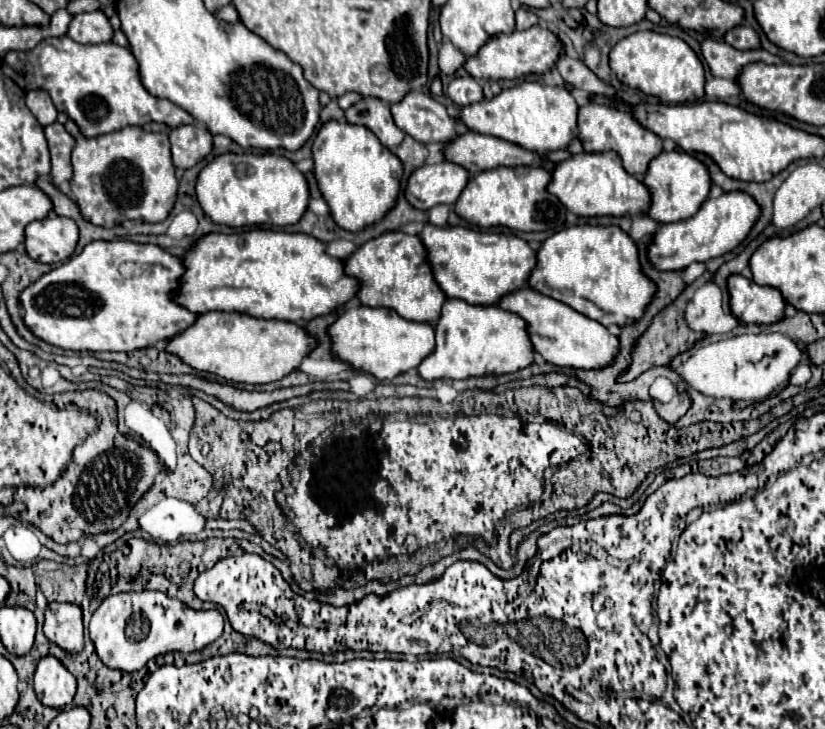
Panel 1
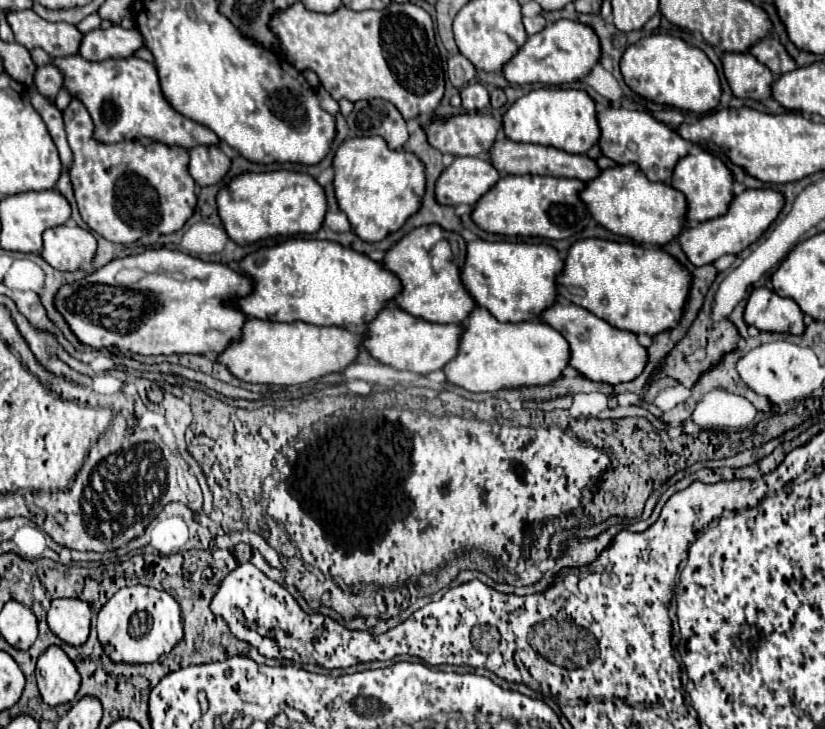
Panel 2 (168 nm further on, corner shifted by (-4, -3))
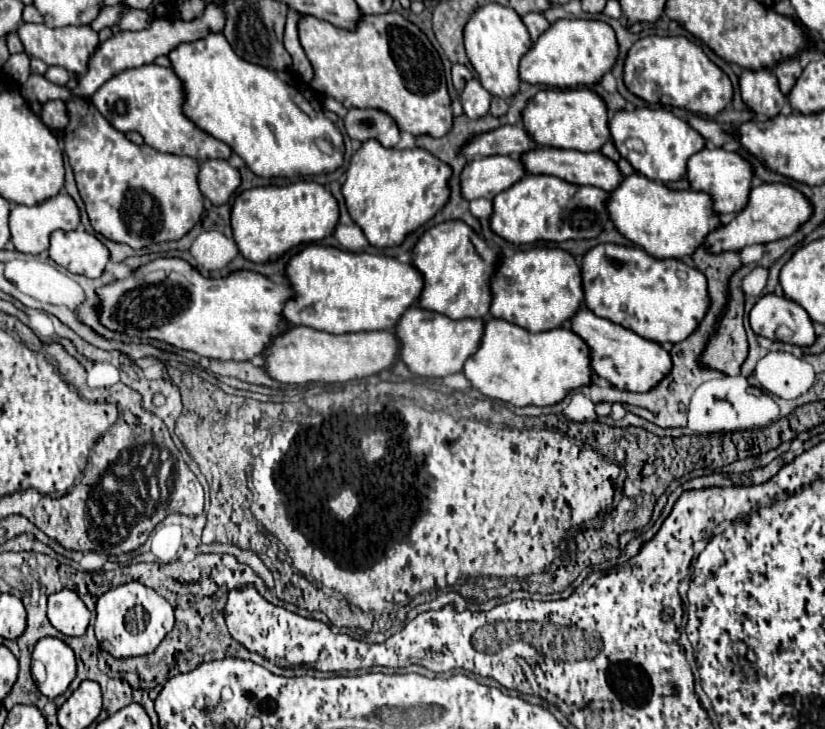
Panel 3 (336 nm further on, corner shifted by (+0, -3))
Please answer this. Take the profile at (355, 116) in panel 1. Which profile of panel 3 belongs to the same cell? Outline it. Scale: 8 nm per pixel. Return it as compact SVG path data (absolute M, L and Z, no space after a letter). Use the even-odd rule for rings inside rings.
M349 109L345 129L347 135L357 141L377 139L383 147L395 147L399 143L399 127L395 119L379 109Z

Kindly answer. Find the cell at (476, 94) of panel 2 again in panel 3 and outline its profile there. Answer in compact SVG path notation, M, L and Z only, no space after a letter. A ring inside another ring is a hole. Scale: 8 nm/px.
M471 79L461 93L463 111L469 119L479 119L479 117L487 115L489 113L489 101L491 101L491 93L485 91L485 87L477 79Z

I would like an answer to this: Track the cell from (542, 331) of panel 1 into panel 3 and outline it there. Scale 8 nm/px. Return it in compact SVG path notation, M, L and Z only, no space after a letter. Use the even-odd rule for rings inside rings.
M579 309L571 317L571 331L579 335L589 347L589 363L593 371L611 381L613 387L623 391L649 391L653 383L659 383L669 373L669 351L665 351L655 341L643 339L637 333L615 325L607 319L593 315L589 309Z

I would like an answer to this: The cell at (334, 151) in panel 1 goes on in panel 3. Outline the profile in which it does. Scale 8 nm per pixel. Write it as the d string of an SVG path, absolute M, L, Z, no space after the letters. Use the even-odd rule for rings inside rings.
M369 139L353 153L345 175L347 179L341 193L347 211L373 247L393 247L403 243L407 233L431 219L449 197L449 165L419 147L387 149L379 141Z

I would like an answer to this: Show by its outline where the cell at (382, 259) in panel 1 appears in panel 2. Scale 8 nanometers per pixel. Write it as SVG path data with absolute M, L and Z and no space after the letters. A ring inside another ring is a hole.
M435 223L413 229L385 257L385 267L393 271L403 283L403 291L395 297L395 303L403 311L425 321L463 323L469 317L469 311L477 307L475 299L469 295L461 281L465 247L467 243L461 235L437 227Z

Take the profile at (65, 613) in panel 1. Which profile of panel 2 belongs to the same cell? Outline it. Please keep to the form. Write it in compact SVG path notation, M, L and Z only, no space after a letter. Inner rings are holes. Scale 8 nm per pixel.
M53 599L47 623L61 641L69 645L83 645L89 637L91 607L81 599Z

